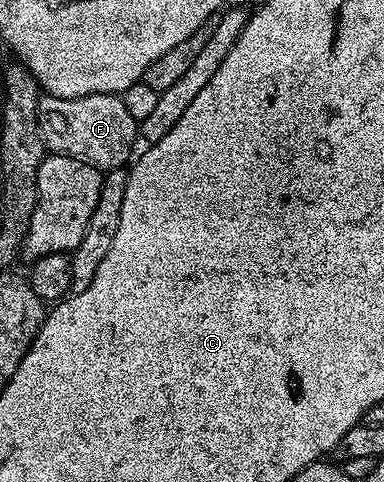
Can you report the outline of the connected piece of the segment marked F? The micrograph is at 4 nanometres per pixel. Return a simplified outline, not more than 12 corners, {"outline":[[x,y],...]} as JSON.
{"outline":[[117,94],[38,100],[47,151],[99,172],[140,130]]}

